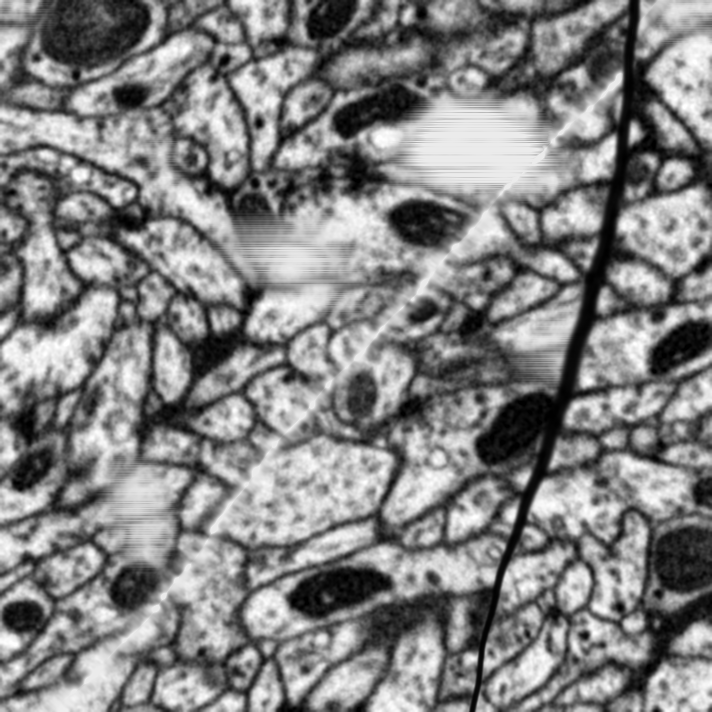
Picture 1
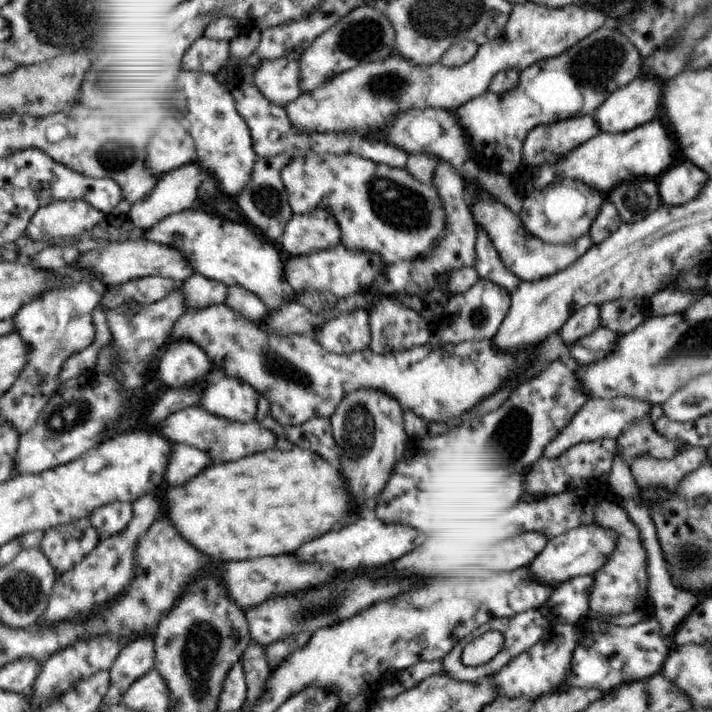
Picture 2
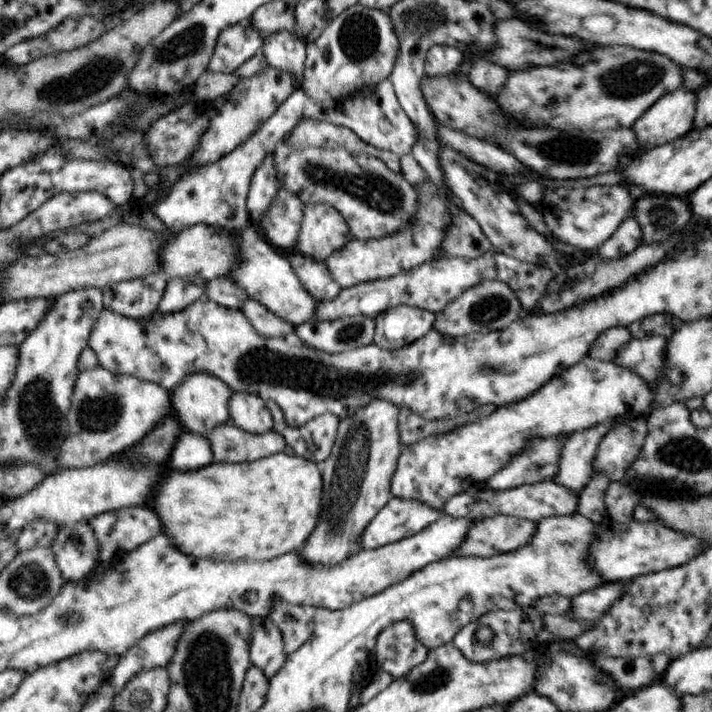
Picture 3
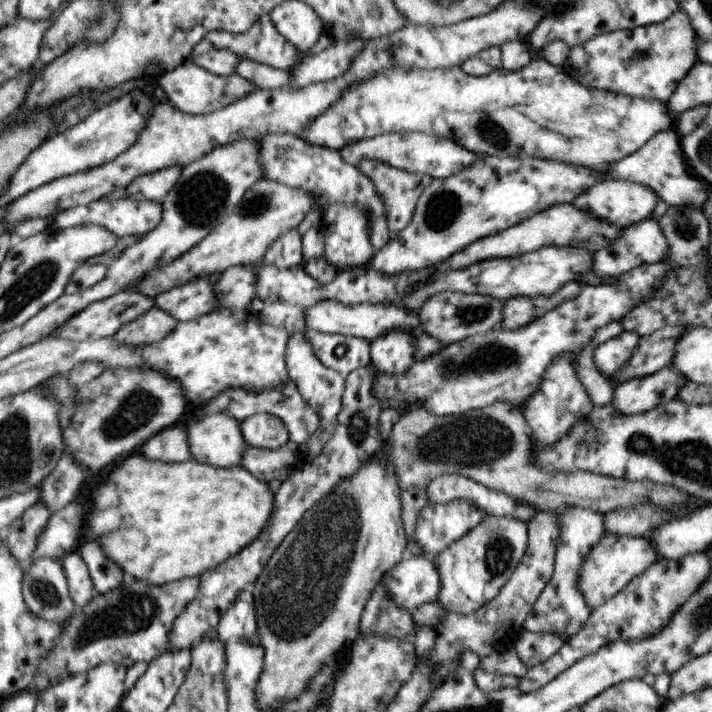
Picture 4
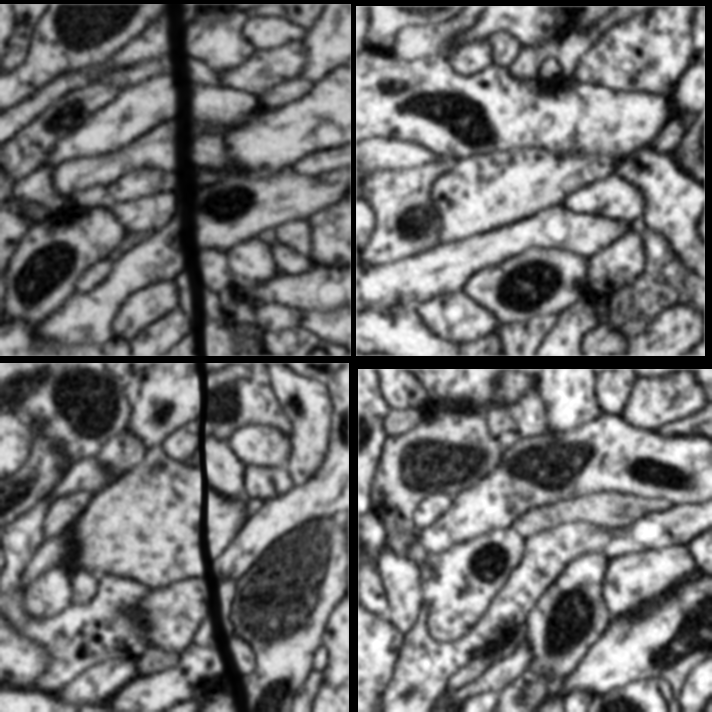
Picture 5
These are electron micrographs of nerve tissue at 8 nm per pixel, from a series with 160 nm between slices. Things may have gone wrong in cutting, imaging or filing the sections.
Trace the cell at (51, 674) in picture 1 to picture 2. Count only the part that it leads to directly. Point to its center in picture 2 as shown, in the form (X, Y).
(20, 678)

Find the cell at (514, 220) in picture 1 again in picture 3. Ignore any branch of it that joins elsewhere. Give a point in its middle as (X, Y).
(527, 281)

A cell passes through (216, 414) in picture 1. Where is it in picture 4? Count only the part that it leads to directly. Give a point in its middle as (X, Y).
(266, 431)

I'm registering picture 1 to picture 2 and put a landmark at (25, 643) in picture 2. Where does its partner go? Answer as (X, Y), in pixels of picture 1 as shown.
(33, 656)

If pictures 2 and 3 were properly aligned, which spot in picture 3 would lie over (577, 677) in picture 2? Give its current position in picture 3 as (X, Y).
(577, 682)

